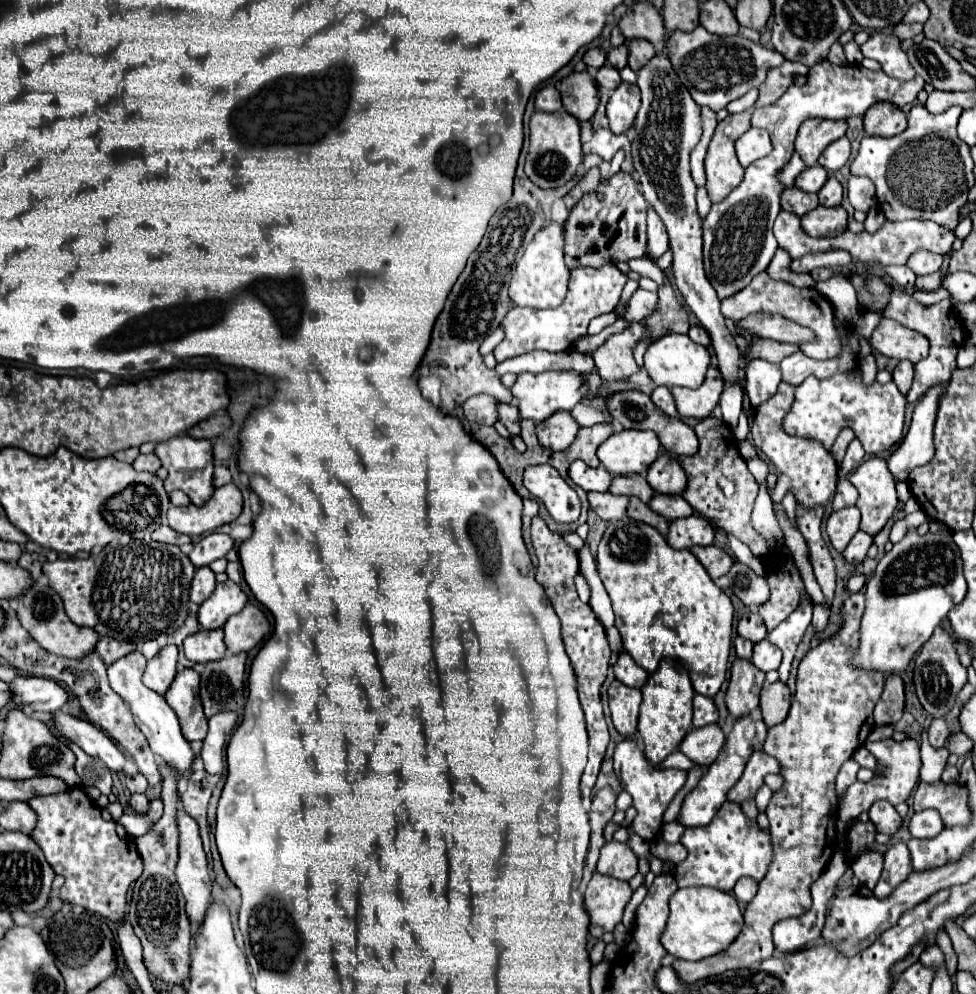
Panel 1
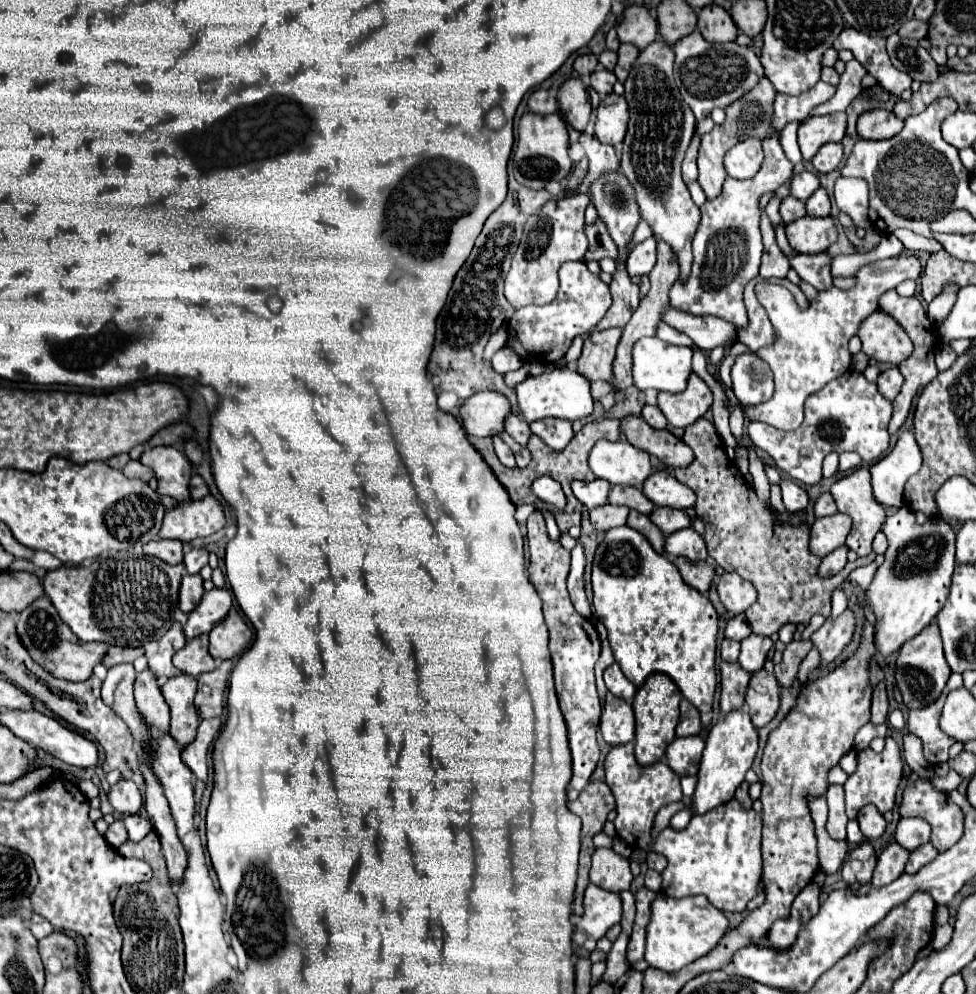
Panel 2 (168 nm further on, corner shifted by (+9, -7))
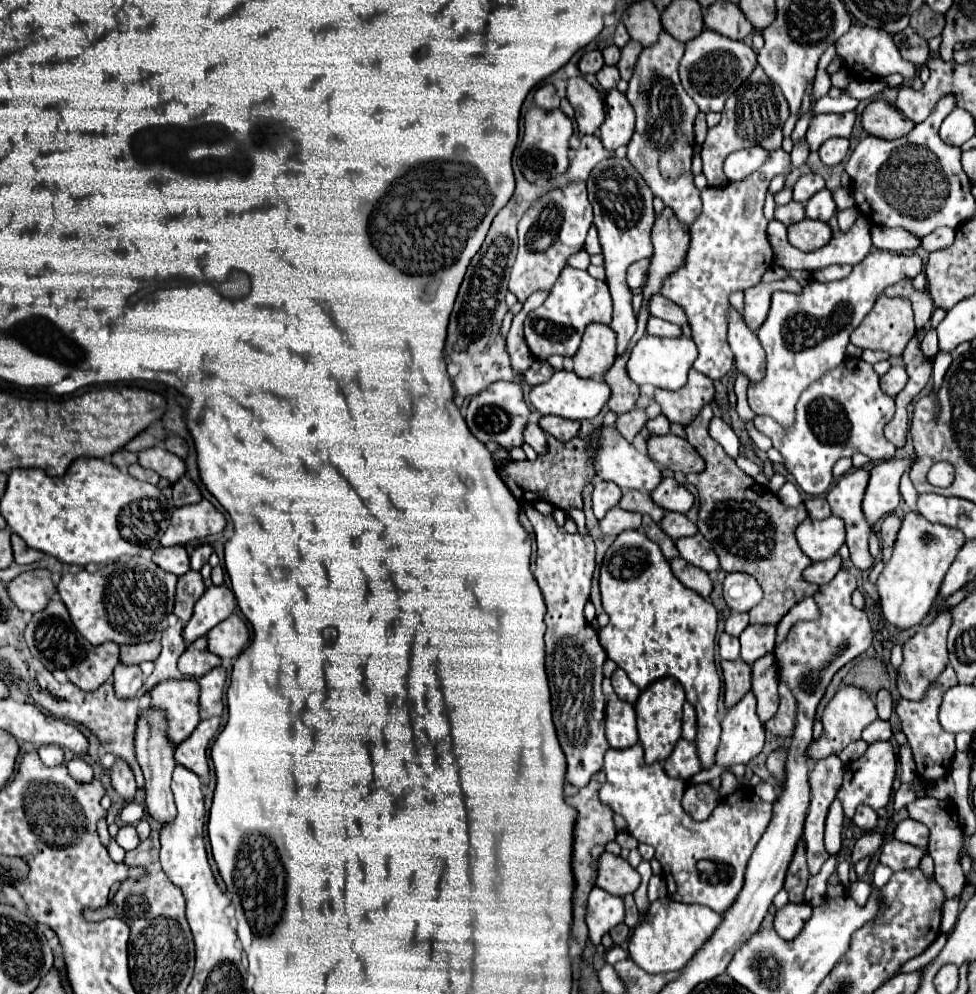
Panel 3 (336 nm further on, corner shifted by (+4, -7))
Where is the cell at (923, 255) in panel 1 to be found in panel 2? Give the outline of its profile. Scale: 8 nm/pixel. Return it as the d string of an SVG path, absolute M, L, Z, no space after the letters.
M898 255L890 259L880 259L866 263L854 275L856 285L852 289L830 287L820 291L816 299L810 299L806 309L800 309L794 301L794 295L772 283L758 283L756 295L758 301L768 311L768 317L774 327L774 343L762 347L758 355L768 363L774 373L774 395L766 403L756 407L744 407L744 415L750 421L762 421L782 431L794 431L804 419L804 401L810 393L820 391L828 381L846 373L852 365L852 355L848 351L848 339L856 335L860 321L878 309L878 297L894 289L906 279L918 279L922 273L920 261L914 255Z

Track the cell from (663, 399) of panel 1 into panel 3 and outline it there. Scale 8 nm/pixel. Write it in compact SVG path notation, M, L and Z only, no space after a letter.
M657 415L647 421L647 429L651 435L667 435L669 433L669 421L665 415Z

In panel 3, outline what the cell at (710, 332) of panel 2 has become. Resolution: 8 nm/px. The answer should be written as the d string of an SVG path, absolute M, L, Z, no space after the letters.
M653 295L653 297L651 297L651 315L653 315L653 317L659 317L659 319L665 319L665 321L671 321L671 323L675 323L675 325L679 325L679 327L689 325L685 311L683 311L679 305L671 303L671 301L669 301L667 297L663 297L663 295Z

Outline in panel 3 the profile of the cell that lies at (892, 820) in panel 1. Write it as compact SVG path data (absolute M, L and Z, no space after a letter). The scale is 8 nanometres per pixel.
M867 805L859 807L859 811L857 811L855 817L853 817L853 823L855 823L859 829L863 829L863 831L873 831L873 829L877 827L877 821L879 821L877 813L875 813L871 807L867 807Z

